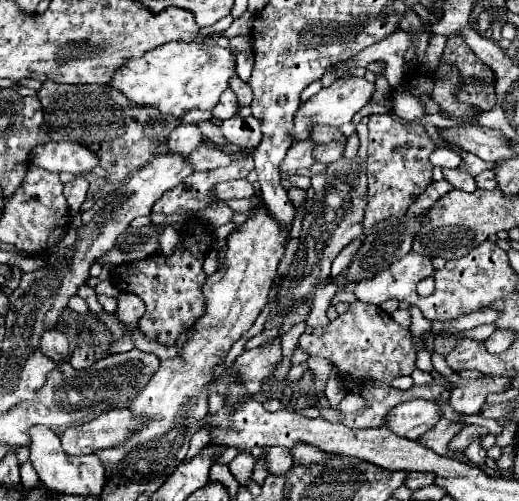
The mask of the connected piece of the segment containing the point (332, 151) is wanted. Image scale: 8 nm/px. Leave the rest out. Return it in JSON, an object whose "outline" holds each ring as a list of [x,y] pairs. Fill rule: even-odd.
{"outline":[[[332,141],[330,145],[316,145],[314,151],[312,151],[312,155],[314,155],[314,159],[316,159],[318,163],[328,165],[328,163],[340,159],[342,151],[344,151],[344,145],[336,145],[336,143]]]}

